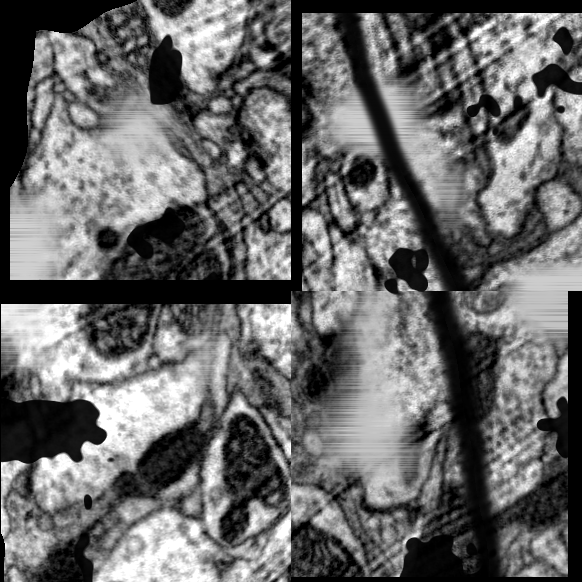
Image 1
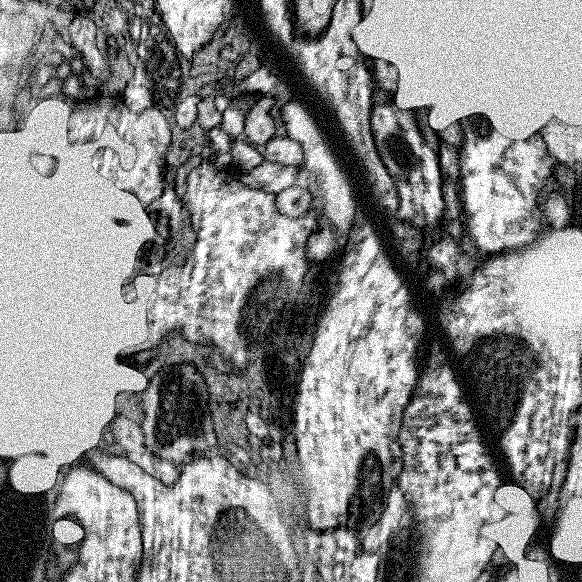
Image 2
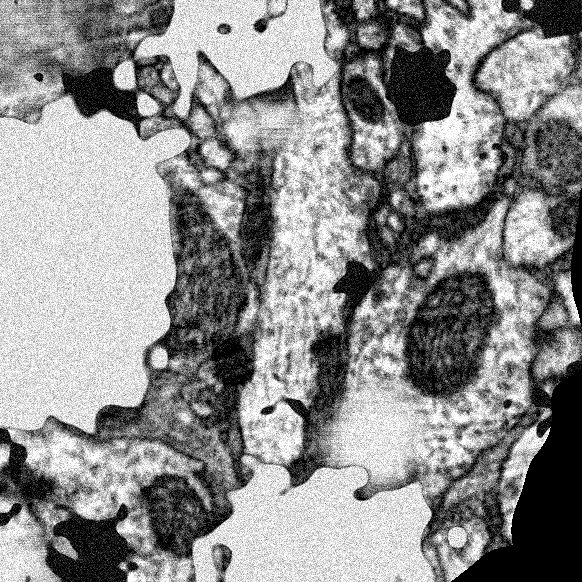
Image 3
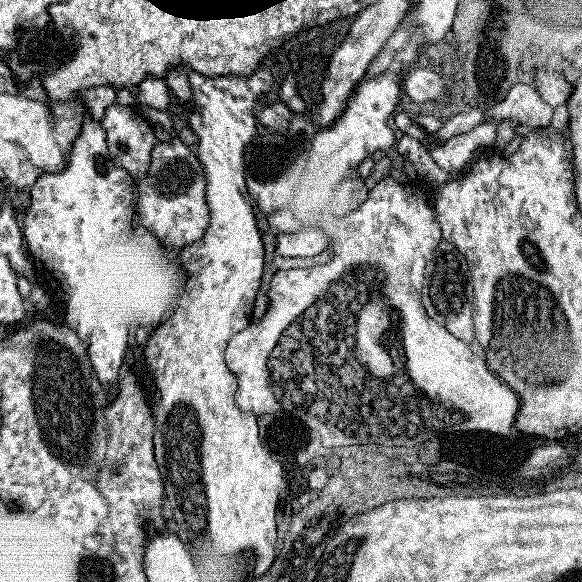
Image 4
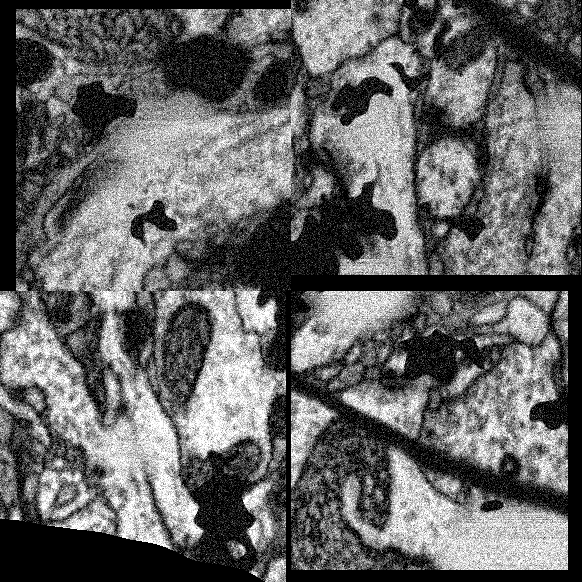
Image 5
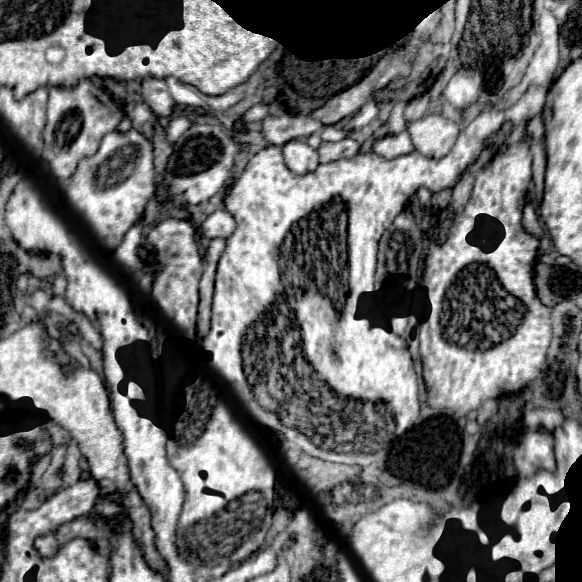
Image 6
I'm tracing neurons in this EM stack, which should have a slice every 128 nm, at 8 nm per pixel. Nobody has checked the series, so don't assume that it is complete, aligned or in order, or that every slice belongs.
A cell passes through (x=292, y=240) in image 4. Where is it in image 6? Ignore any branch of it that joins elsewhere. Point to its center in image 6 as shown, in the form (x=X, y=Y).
(x=220, y=224)

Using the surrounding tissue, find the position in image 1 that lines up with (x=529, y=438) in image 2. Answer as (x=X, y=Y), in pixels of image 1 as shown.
(x=516, y=416)

